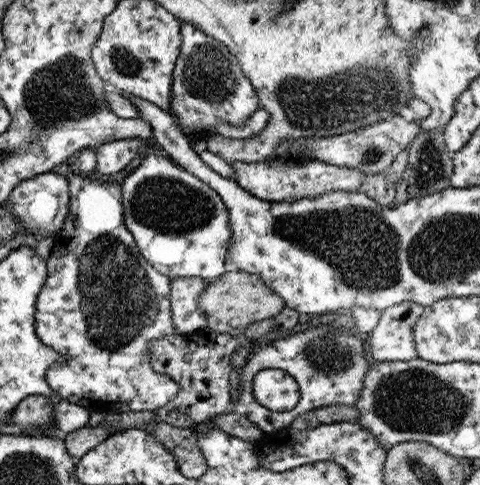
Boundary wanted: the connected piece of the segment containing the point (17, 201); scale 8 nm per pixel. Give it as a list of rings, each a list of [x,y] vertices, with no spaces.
[[[55,170],[33,176],[22,181],[4,201],[2,206],[10,210],[10,216],[17,217],[16,222],[22,226],[26,235],[37,237],[54,237],[62,231],[64,220],[70,210],[70,187],[68,179]]]

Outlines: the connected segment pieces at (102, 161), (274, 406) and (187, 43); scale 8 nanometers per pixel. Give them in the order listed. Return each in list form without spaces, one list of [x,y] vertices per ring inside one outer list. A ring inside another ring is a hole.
[[[122,138],[95,148],[97,153],[96,172],[104,176],[120,174],[136,158],[138,148],[144,145],[140,138]]]
[[[279,369],[258,372],[253,382],[256,401],[274,412],[294,408],[299,401],[299,386],[292,376]]]
[[[181,21],[182,46],[173,70],[172,98],[168,113],[176,117],[176,123],[188,135],[190,145],[196,139],[208,140],[214,125],[230,123],[242,125],[260,107],[254,85],[244,76],[237,58],[228,47],[197,28],[190,21]]]

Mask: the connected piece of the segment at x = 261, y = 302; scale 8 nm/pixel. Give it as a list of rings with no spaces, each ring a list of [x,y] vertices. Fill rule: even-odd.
[[[228,268],[223,276],[208,283],[208,286],[204,287],[203,292],[199,295],[198,309],[208,316],[207,328],[214,332],[232,333],[242,341],[240,348],[234,352],[236,353],[236,358],[232,362],[234,371],[238,371],[245,366],[247,356],[250,354],[251,346],[244,342],[242,331],[253,322],[275,317],[287,307],[271,291],[264,284],[264,280],[258,276]]]

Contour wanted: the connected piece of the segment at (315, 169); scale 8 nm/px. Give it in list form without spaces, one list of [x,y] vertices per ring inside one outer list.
[[[306,160],[304,165],[286,165],[286,163],[266,163],[256,161],[247,163],[242,161],[230,162],[234,166],[234,180],[252,196],[268,202],[284,202],[288,198],[295,200],[315,197],[334,191],[358,191],[360,184],[366,180],[366,174],[352,170],[352,168],[340,168],[334,164],[326,164],[320,161]]]

